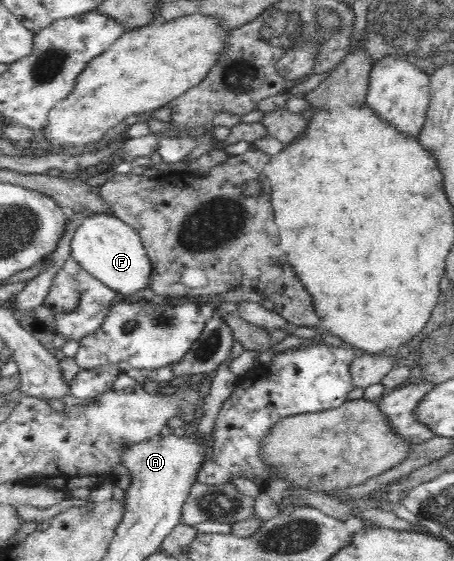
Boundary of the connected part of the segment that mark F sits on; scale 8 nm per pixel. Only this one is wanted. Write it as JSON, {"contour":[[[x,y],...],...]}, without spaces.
{"contour":[[[95,212],[81,220],[70,243],[72,258],[107,287],[136,298],[139,289],[148,287],[152,265],[140,235],[113,212]]]}

